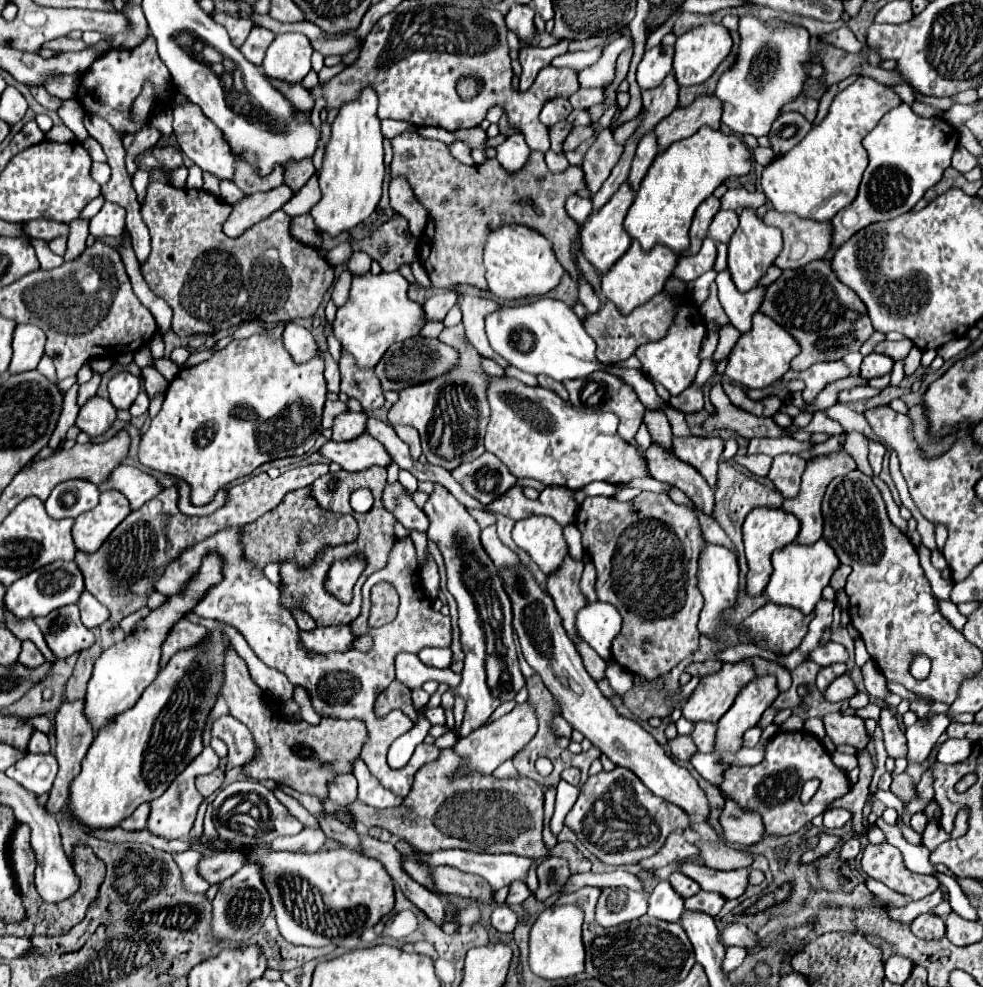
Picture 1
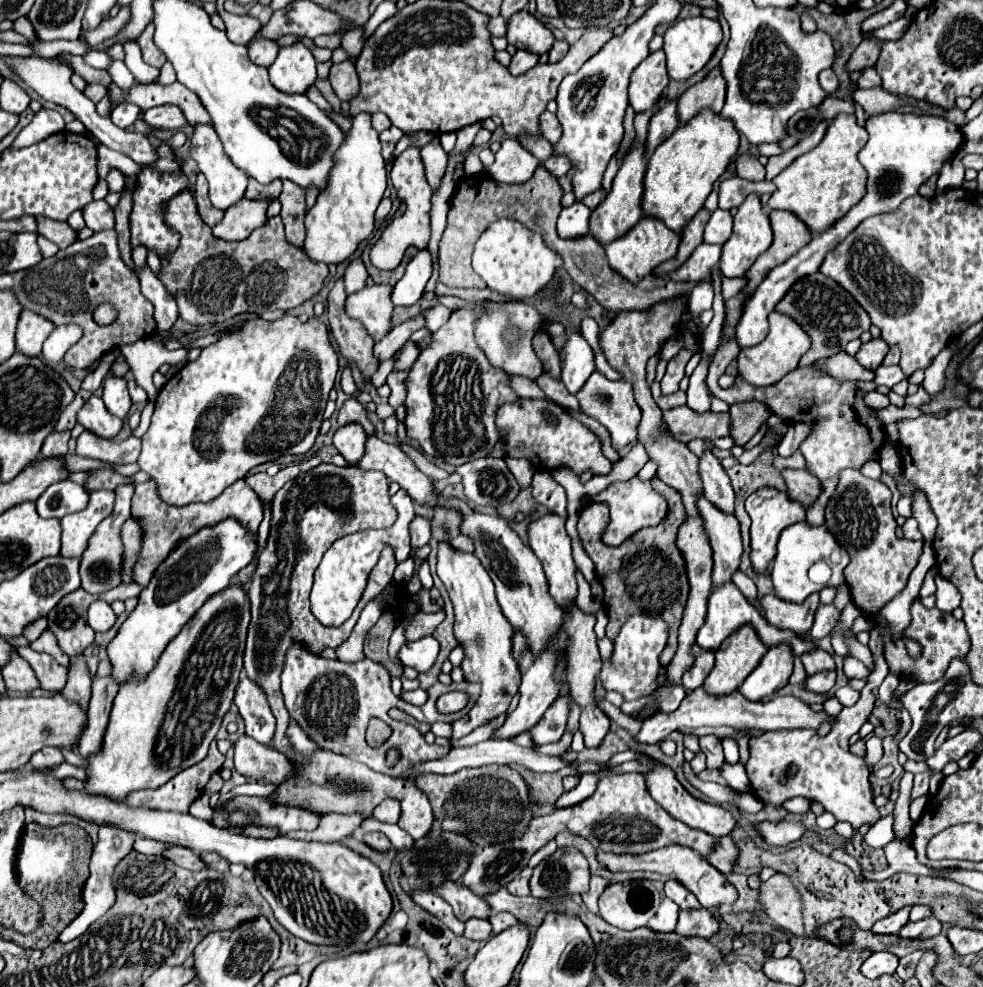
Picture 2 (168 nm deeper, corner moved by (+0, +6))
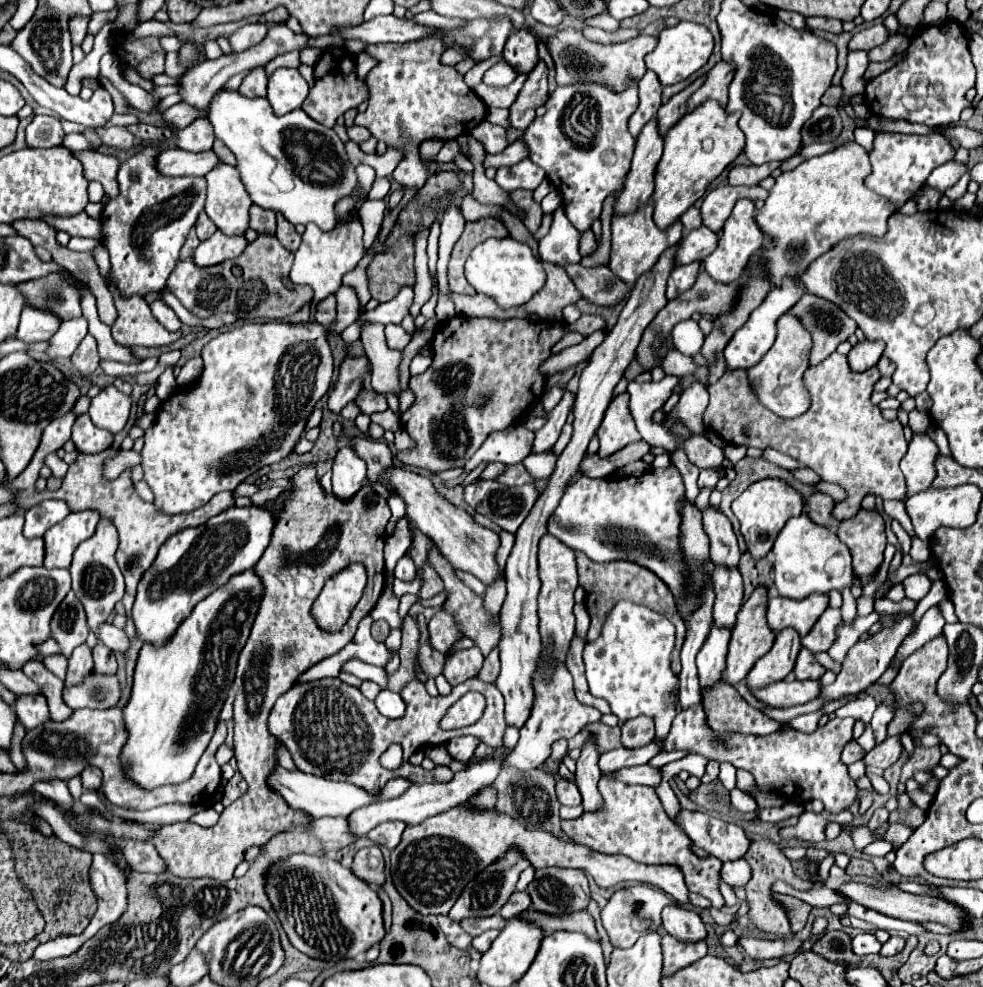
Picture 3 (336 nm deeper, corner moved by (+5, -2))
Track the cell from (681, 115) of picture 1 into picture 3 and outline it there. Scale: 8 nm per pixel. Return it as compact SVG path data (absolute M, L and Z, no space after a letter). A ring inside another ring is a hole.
M718 62L708 74L704 84L690 96L688 100L688 110L692 112L694 108L698 108L702 102L706 100L716 100L720 106L726 104L726 96L728 96L728 84L732 80L734 68L730 68L730 64L726 62Z

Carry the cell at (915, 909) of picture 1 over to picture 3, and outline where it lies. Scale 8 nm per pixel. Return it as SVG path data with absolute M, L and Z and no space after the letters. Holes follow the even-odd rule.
M872 932L858 934L858 936L852 940L852 950L854 950L858 956L876 954L876 952L880 952L880 948L882 948L882 944L878 942L878 938L876 938Z

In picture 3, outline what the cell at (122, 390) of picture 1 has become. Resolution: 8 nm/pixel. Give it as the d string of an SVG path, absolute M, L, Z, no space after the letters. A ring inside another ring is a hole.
M110 384L110 386L102 388L102 392L96 398L92 398L88 414L98 428L104 428L104 430L116 434L126 426L130 406L132 406L130 396L124 396Z

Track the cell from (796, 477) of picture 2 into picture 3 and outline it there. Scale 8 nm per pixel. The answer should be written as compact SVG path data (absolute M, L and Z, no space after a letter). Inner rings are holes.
M812 492L806 500L806 514L810 516L810 520L814 524L822 524L822 526L836 526L838 522L834 522L830 518L830 510L834 506L834 500L828 496L828 494L822 494L822 492Z

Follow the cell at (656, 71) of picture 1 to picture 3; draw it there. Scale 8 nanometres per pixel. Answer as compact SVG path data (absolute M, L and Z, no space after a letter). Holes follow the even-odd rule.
M648 70L638 84L640 84L640 106L636 108L636 112L628 120L628 130L634 138L658 112L660 96L662 96L662 84L652 70Z

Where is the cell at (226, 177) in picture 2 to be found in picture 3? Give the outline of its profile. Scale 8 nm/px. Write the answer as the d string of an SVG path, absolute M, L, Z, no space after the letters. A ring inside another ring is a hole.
M218 162L204 178L208 182L204 206L208 218L228 236L244 234L248 230L248 208L252 200L246 188L242 188L234 166Z

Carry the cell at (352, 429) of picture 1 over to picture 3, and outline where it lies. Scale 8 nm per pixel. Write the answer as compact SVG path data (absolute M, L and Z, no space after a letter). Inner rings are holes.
M346 446L340 448L334 458L332 468L332 492L338 498L350 498L358 492L366 482L366 464L358 458L358 454Z

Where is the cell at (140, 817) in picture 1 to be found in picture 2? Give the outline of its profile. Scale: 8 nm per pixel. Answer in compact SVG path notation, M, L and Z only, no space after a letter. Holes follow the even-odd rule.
M101 826L99 828L99 840L93 848L93 856L91 856L91 876L85 884L85 890L83 890L83 900L85 900L85 908L83 912L59 934L59 940L57 942L71 942L75 938L79 938L83 932L87 932L87 928L99 920L113 904L115 904L115 888L113 888L113 872L115 872L115 866L119 864L119 860L123 856L127 856L127 852L131 852L131 844L135 840L135 834L131 832L125 832L125 830L119 830L115 826Z

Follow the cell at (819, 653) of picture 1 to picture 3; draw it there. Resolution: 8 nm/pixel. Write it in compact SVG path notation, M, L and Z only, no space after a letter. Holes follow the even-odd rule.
M712 624L710 634L704 640L704 646L700 648L700 652L696 656L702 688L708 688L720 680L722 670L724 670L726 652L728 652L728 628L726 626L720 628L720 626Z

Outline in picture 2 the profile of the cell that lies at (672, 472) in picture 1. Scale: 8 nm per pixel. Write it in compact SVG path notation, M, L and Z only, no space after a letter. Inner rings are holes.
M699 496L697 508L705 520L705 532L713 548L713 586L723 586L731 582L741 562L743 546L739 522L735 516L717 510L711 502L705 500L705 496Z

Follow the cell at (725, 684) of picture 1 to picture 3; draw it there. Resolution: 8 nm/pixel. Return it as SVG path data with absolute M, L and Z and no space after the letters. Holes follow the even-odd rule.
M760 588L758 592L754 592L754 596L750 596L750 600L744 602L744 606L738 612L738 620L732 628L732 638L730 638L730 646L728 646L728 658L726 658L728 666L722 672L722 680L730 686L744 680L744 676L750 672L754 662L768 652L768 648L772 646L772 642L776 638L774 632L766 624L766 600L768 600L768 594L762 592L762 588Z

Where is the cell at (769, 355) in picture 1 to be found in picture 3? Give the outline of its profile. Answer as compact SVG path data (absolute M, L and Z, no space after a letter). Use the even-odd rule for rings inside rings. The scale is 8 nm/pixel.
M784 314L778 324L776 324L776 342L774 346L762 356L762 360L748 368L748 380L750 386L756 394L756 398L770 408L774 414L782 416L782 418L794 418L800 416L802 412L806 412L806 408L810 406L810 398L808 392L802 384L802 374L808 368L808 356L810 356L810 348L812 348L812 338L810 332L806 332L806 328L800 326L800 320Z

